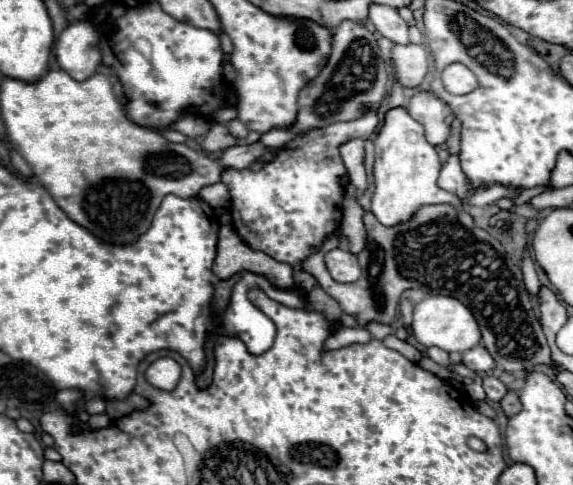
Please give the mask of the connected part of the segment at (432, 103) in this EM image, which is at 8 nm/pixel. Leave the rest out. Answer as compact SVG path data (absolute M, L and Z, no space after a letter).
M418 91L408 105L408 115L416 119L424 131L430 145L442 145L450 137L450 127L446 117L450 115L446 103L430 91Z

